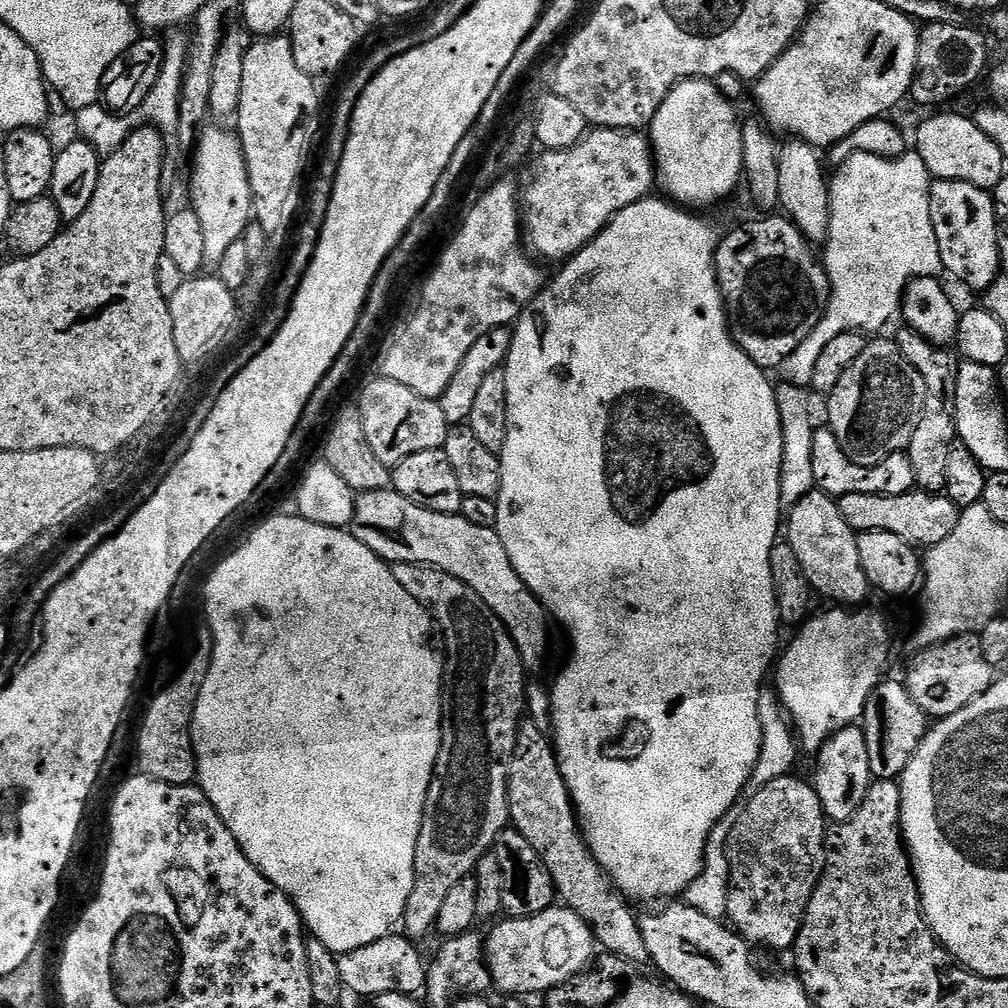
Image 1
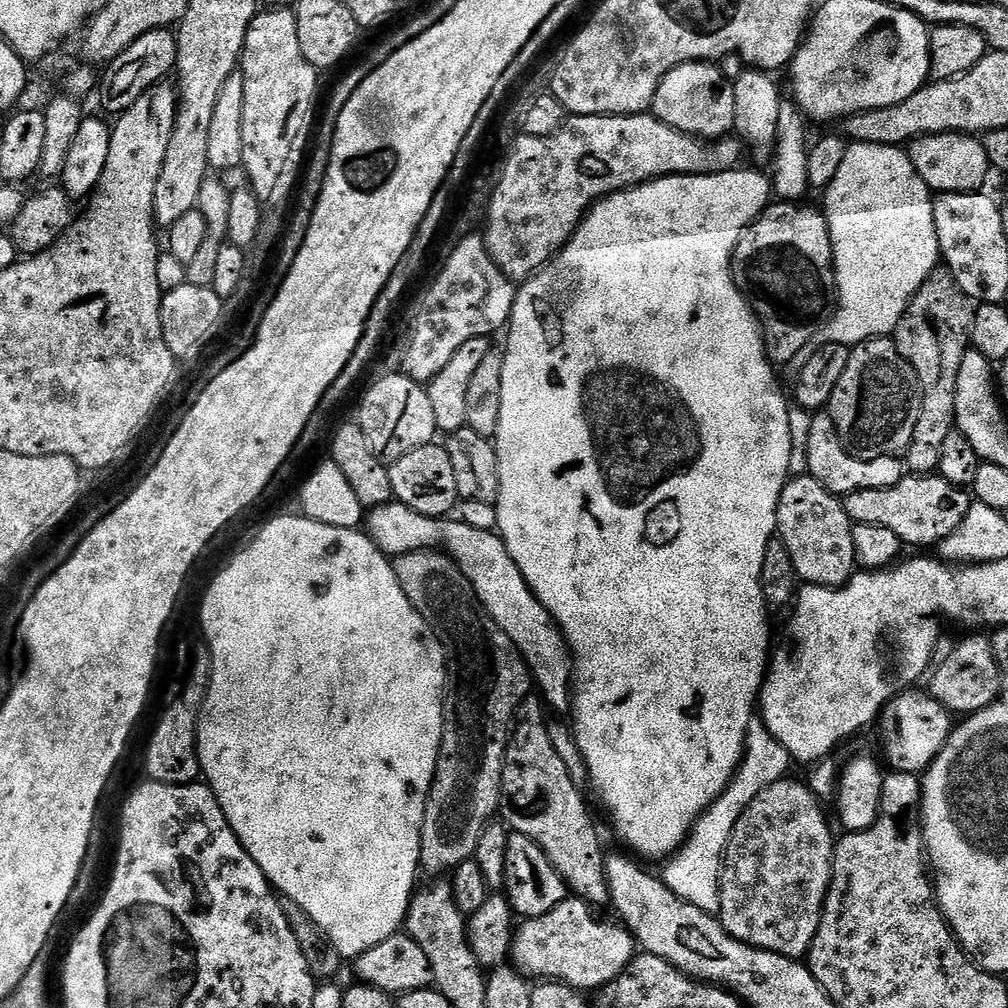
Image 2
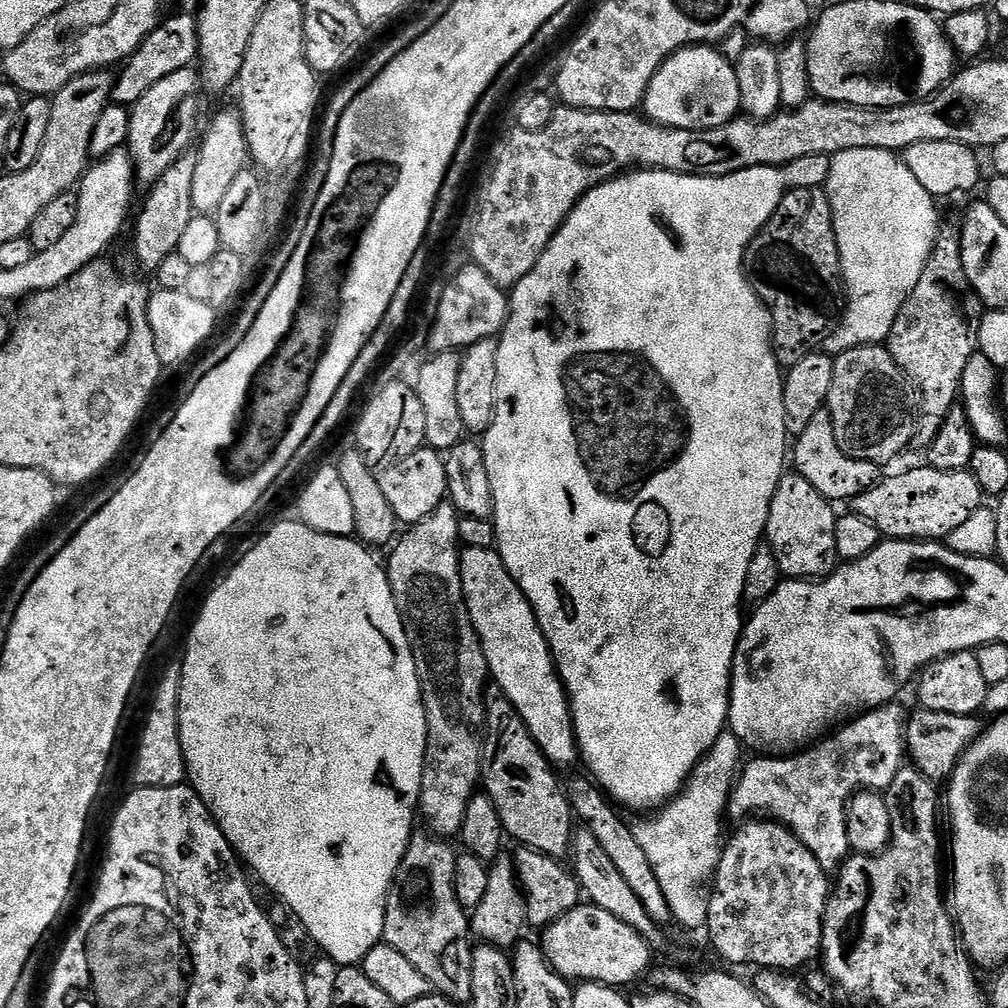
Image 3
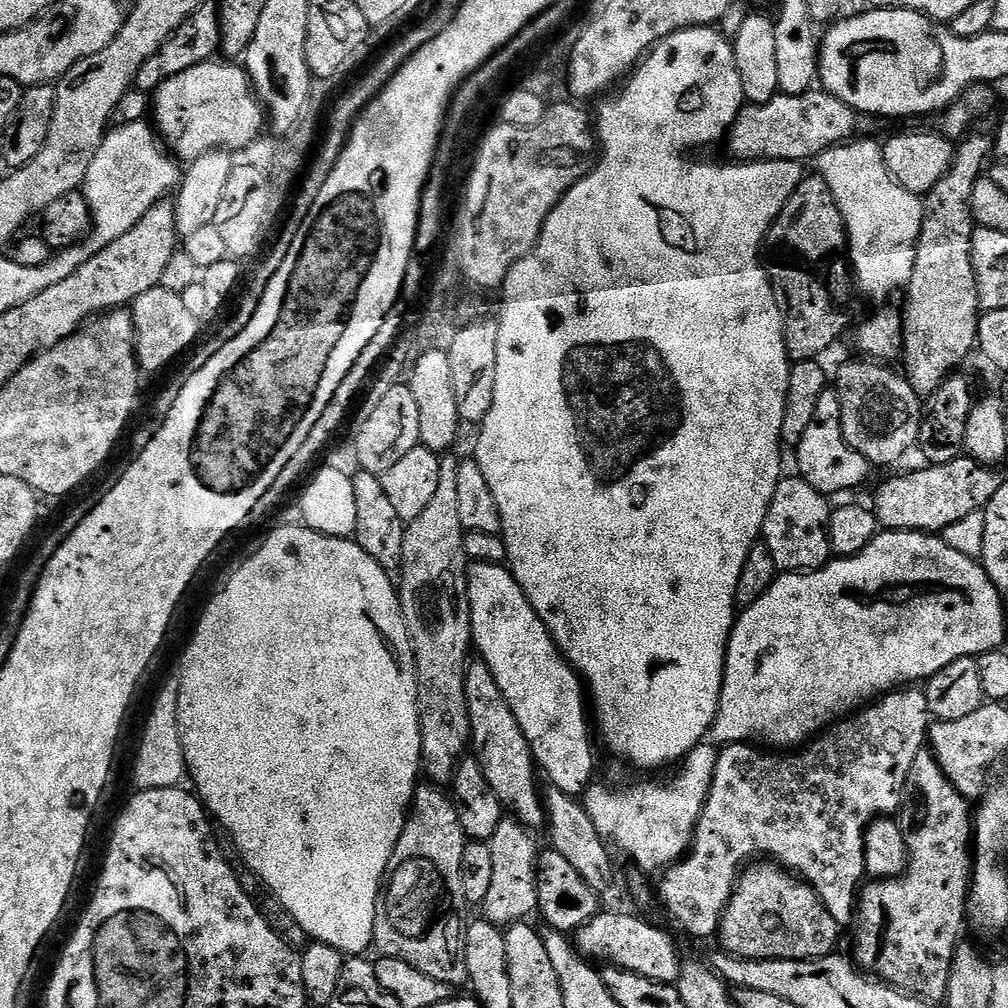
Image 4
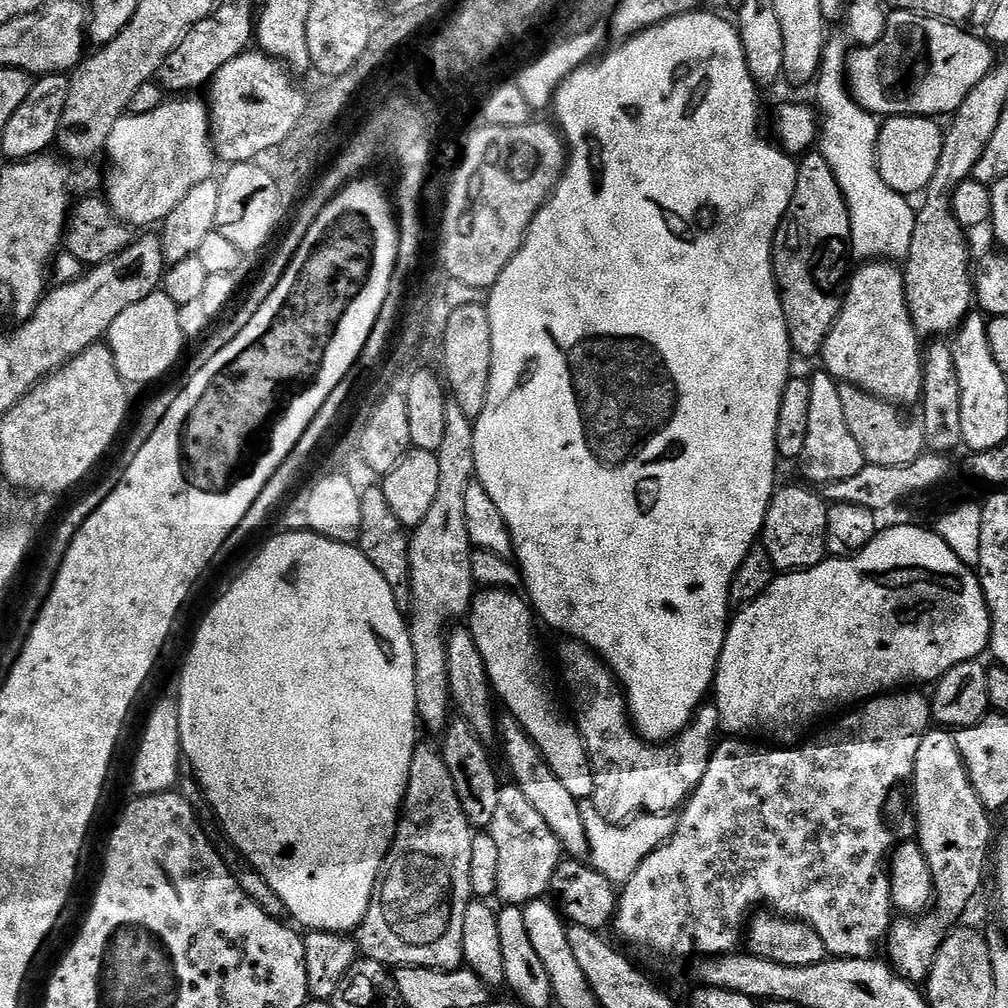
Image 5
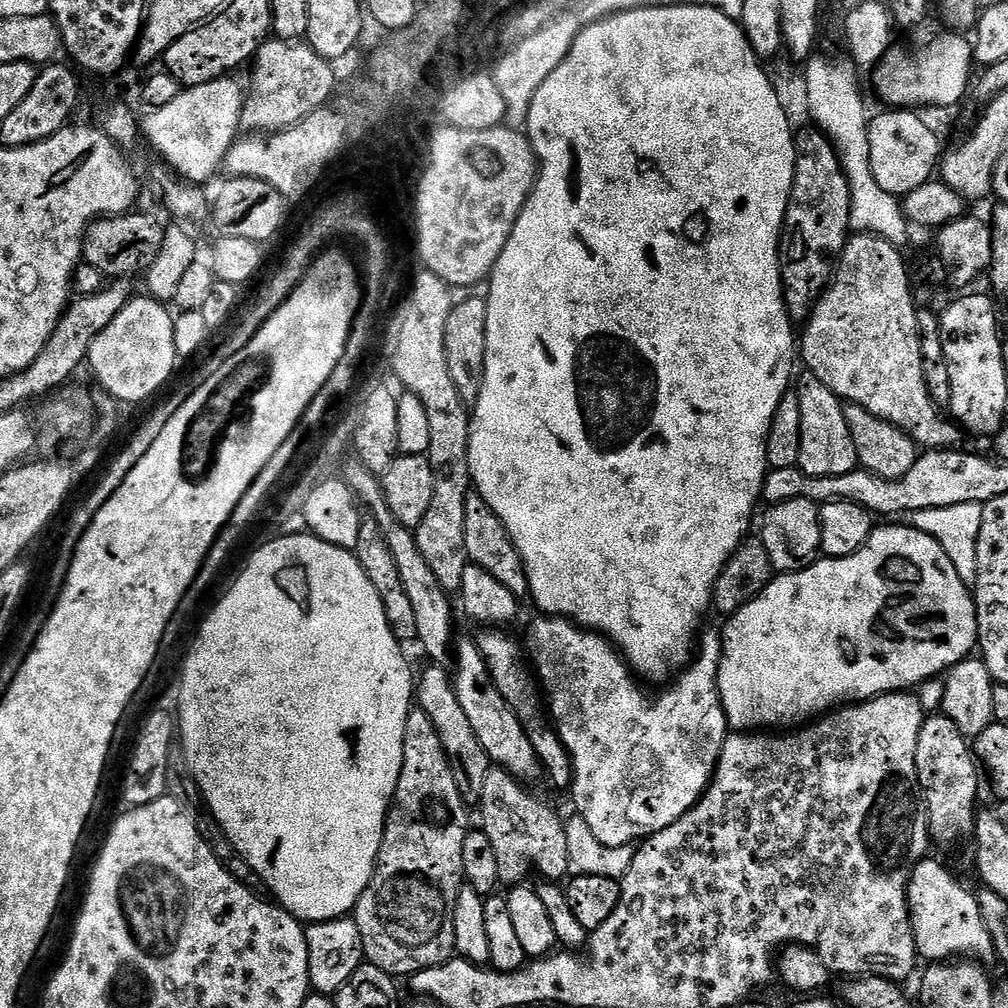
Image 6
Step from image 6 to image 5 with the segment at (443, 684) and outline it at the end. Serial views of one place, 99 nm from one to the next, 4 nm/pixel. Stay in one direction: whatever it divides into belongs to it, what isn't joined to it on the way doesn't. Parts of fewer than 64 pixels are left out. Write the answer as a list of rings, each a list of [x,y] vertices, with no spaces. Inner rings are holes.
[[[452,718],[442,733],[444,744],[439,745],[441,756],[454,778],[454,790],[458,790],[458,802],[462,802],[462,814],[466,814],[468,823],[476,830],[487,830],[494,818],[494,809],[498,806],[498,794],[502,781],[496,777],[496,768],[488,757],[489,745],[474,734],[474,730],[463,718]]]

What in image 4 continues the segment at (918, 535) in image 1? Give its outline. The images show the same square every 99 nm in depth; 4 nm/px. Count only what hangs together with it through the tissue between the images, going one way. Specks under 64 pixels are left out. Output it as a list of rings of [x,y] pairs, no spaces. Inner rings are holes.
[[[960,455],[945,465],[921,466],[917,472],[905,476],[892,476],[876,492],[874,511],[880,519],[881,529],[893,532],[922,532],[940,534],[945,528],[962,522],[966,514],[974,514],[986,508],[1002,483],[996,470],[974,461],[968,455]]]

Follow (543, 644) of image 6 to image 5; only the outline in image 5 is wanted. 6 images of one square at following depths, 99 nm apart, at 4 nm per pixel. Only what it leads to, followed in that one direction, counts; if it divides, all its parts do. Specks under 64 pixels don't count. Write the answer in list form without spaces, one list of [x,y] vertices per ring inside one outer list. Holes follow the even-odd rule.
[[[564,643],[568,644],[560,648],[560,676],[564,679],[564,688],[568,691],[569,702],[572,703],[571,719],[584,740],[594,774],[594,790],[590,803],[612,824],[623,824],[633,816],[641,814],[675,813],[691,796],[698,782],[702,782],[702,774],[706,774],[706,766],[718,740],[716,732],[721,731],[720,715],[715,703],[708,702],[697,708],[692,721],[673,739],[660,743],[649,742],[638,735],[629,717],[623,691],[608,665],[585,644]]]

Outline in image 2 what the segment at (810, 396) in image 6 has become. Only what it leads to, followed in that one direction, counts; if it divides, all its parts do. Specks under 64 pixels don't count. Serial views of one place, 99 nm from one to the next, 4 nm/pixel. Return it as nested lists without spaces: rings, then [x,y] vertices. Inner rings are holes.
[[[816,414],[810,422],[810,438],[806,442],[806,462],[808,463],[807,475],[813,476],[826,490],[834,496],[845,497],[858,490],[886,490],[890,486],[898,486],[898,482],[906,475],[906,465],[899,455],[883,456],[873,460],[860,460],[844,449],[844,444],[835,434],[832,427],[832,418],[827,414]]]

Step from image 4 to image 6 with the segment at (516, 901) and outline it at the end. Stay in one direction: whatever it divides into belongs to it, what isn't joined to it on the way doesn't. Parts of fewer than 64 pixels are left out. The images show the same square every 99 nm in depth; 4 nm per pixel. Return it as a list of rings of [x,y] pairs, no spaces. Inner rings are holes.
[[[499,766],[489,767],[486,774],[486,786],[482,789],[482,798],[478,805],[482,831],[494,846],[494,854],[498,854],[498,878],[501,885],[516,886],[527,881],[528,871],[537,868],[543,879],[548,882],[560,882],[569,875],[568,863],[570,850],[566,848],[567,827],[565,821],[544,800],[539,800],[532,792],[527,792],[525,785],[516,780],[506,769]]]

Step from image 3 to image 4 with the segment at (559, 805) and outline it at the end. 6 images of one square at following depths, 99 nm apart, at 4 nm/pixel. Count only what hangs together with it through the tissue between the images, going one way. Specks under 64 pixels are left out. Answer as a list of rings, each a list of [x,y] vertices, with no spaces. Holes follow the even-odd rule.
[[[479,658],[473,659],[464,674],[464,685],[466,686],[466,710],[472,727],[470,748],[474,753],[474,758],[482,766],[482,774],[486,774],[486,782],[490,782],[490,790],[494,790],[501,804],[521,824],[525,824],[530,830],[543,829],[546,824],[544,797],[541,785],[536,785],[536,776],[538,780],[536,761],[532,759],[532,751],[526,742],[526,734],[522,734],[518,726],[518,718],[514,718],[514,710],[510,710],[502,690],[498,690],[498,682],[494,682],[494,674],[490,666]]]

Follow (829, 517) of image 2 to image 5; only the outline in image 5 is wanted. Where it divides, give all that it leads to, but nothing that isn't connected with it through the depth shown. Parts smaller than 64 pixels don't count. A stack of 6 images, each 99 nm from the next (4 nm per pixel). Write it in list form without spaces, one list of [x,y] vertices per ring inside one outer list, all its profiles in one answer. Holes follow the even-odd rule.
[[[796,484],[789,488],[777,487],[766,510],[762,547],[766,554],[770,554],[770,562],[780,574],[805,572],[807,568],[818,566],[828,556],[826,518],[829,505],[819,491],[803,487],[799,488]]]

